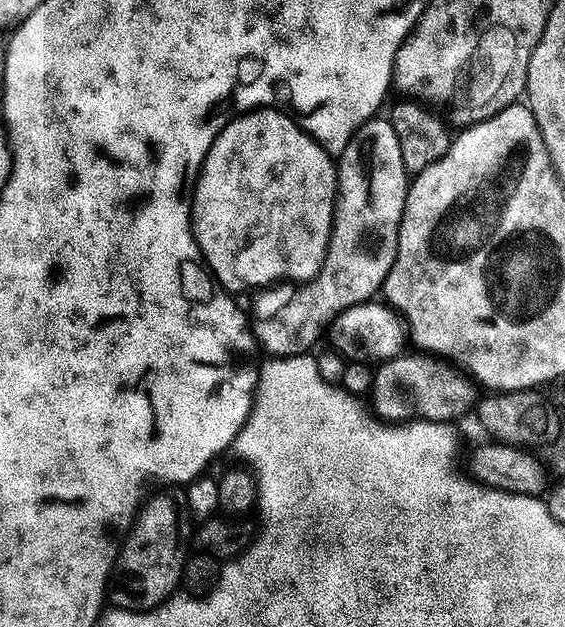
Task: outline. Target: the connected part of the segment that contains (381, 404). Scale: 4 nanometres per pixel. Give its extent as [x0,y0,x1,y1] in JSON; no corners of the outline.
[370,354,478,424]

